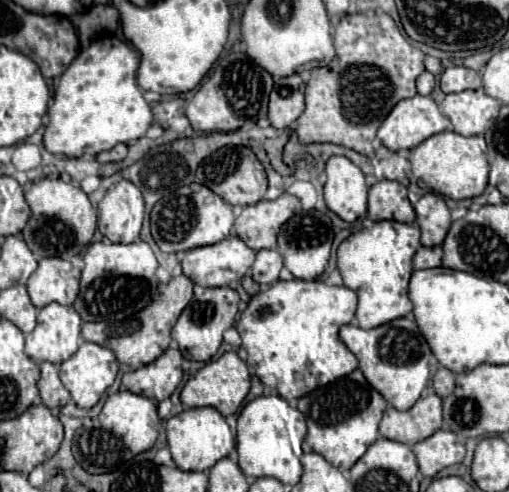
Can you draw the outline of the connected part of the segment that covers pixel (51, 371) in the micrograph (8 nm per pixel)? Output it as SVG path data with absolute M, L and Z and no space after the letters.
M41 363L39 367L41 367L41 379L39 379L37 387L39 387L43 403L49 409L67 405L69 399L71 399L71 395L69 395L69 391L63 387L63 383L59 379L57 365L53 365L53 363Z

